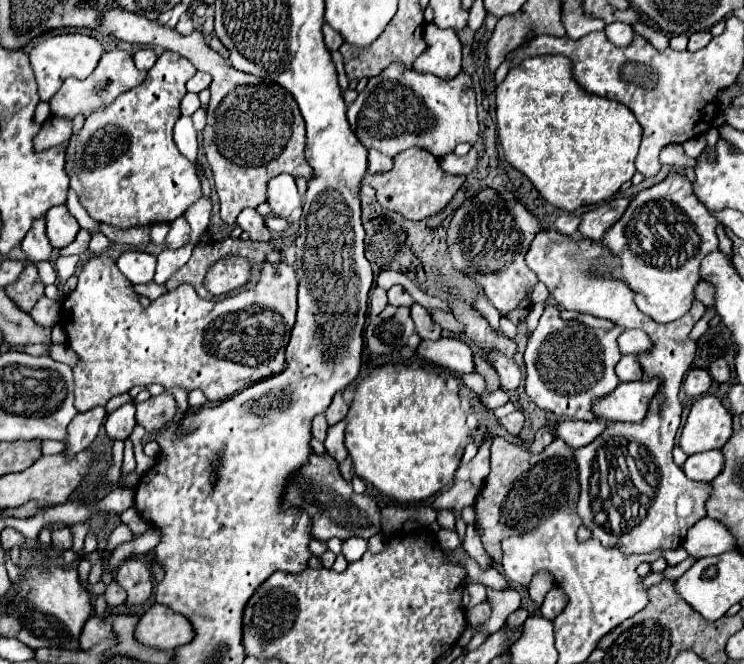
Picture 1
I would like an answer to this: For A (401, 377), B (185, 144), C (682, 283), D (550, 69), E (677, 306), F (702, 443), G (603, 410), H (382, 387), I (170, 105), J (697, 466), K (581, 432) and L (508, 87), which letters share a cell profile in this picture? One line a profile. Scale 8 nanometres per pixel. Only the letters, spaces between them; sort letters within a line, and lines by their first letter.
A H
B
C E
D L
F
G
I
J
K

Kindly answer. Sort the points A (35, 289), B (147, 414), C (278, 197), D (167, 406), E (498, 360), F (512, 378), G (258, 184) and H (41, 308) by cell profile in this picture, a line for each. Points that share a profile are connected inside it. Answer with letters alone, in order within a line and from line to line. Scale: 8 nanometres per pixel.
A
B D
C
E F
G
H

